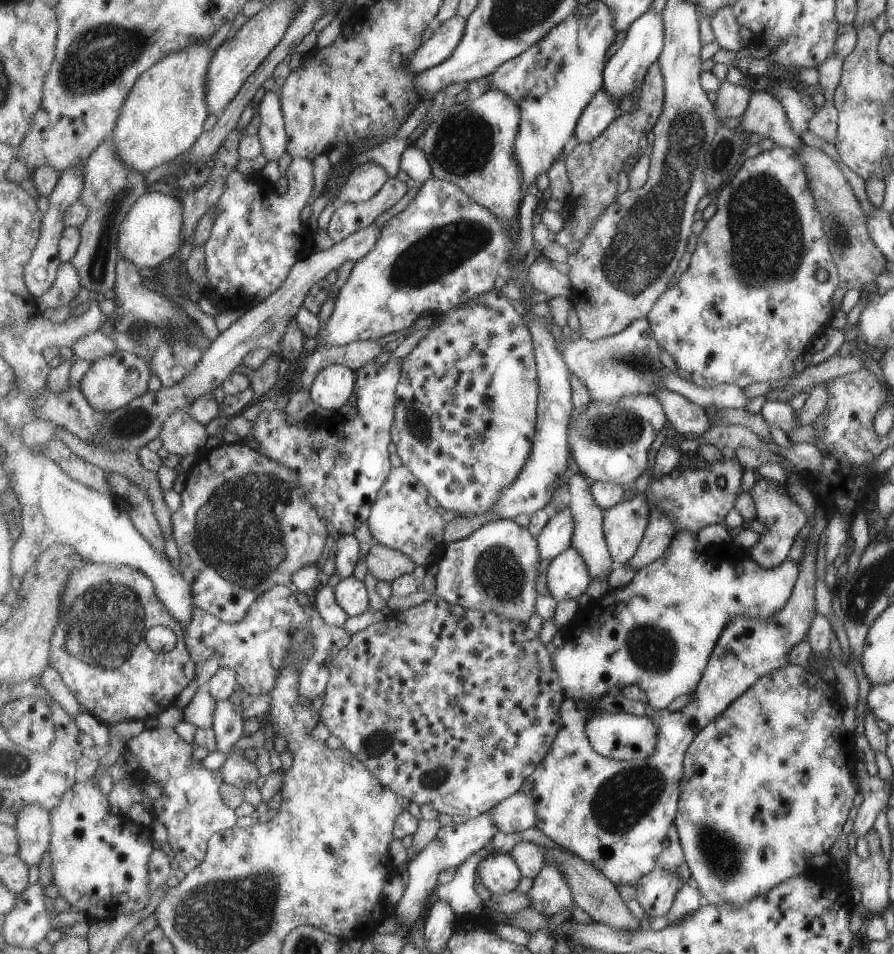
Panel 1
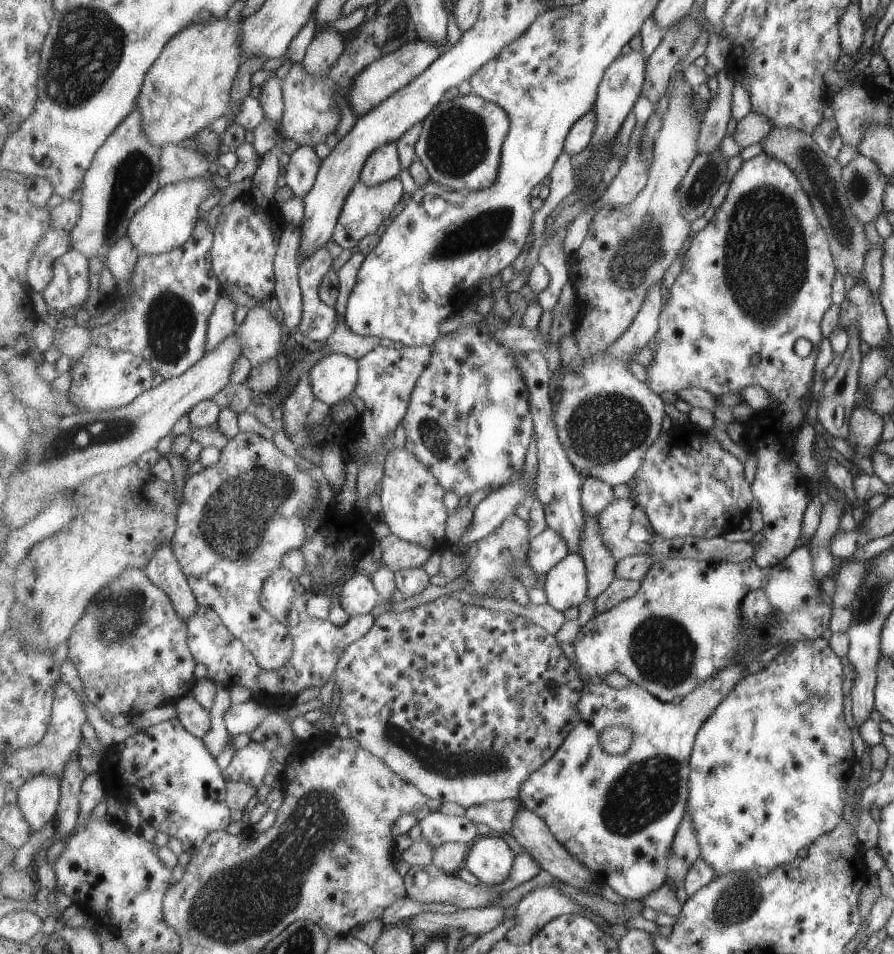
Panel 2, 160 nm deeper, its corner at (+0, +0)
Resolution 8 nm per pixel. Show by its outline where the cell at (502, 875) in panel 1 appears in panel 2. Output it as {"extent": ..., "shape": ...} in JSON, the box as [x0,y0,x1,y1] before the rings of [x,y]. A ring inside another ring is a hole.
{"extent":[464,831,515,885],"shape":[[[491,831],[471,844],[464,867],[481,883],[500,885],[510,877],[514,868],[515,852],[501,835]]]}

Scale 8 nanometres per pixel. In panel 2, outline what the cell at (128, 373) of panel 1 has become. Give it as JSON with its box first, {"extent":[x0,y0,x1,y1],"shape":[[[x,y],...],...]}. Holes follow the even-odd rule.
{"extent":[70,345,155,412],"shape":[[[91,345],[86,353],[73,361],[73,384],[70,398],[81,411],[99,412],[130,405],[138,396],[153,389],[155,372],[145,357],[129,351],[114,351]]]}

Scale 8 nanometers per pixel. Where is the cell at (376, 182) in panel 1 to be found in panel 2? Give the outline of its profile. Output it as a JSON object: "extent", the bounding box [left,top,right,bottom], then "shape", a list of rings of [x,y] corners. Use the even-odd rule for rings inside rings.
{"extent":[360,141,403,187],"shape":[[[395,141],[374,150],[374,153],[367,159],[360,178],[372,187],[397,177],[401,168],[403,166],[399,162],[399,150]]]}

